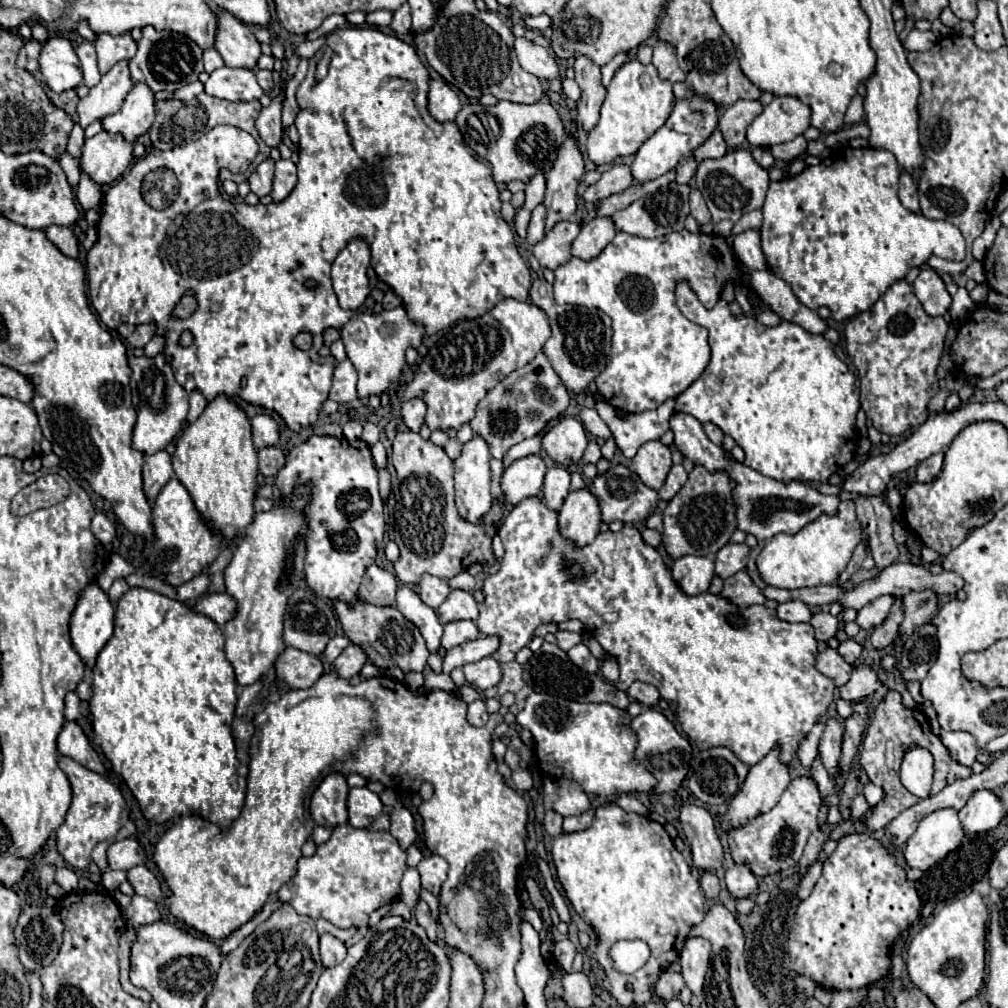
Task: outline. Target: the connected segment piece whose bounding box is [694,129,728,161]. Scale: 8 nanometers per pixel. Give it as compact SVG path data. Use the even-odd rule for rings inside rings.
M716 129L712 133L712 137L694 151L694 159L702 161L702 159L708 159L708 157L724 157L726 153L728 153L728 145L726 145L726 141L722 137L722 131Z

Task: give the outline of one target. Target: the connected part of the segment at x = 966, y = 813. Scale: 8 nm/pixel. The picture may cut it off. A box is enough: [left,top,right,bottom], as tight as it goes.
[960,789,1004,833]

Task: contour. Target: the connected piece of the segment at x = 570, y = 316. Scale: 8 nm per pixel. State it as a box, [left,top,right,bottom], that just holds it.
[530,279,612,395]

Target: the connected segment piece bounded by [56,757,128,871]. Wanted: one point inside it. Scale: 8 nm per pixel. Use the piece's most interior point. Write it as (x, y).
(98, 811)

